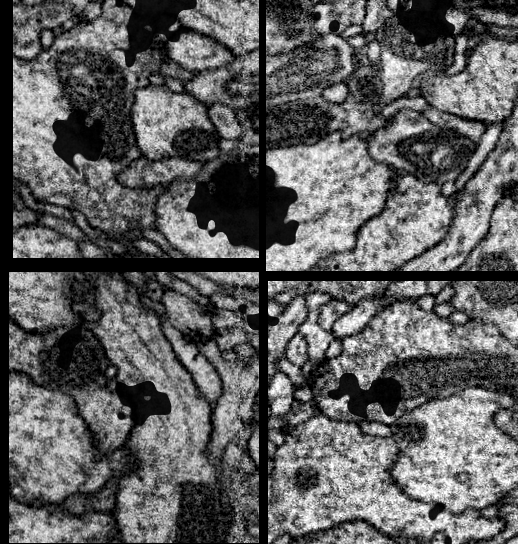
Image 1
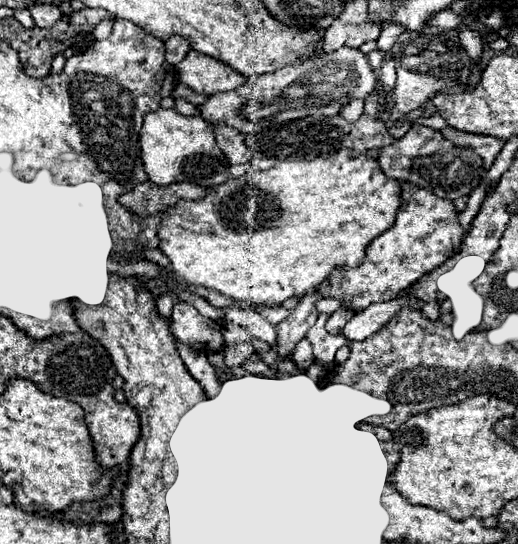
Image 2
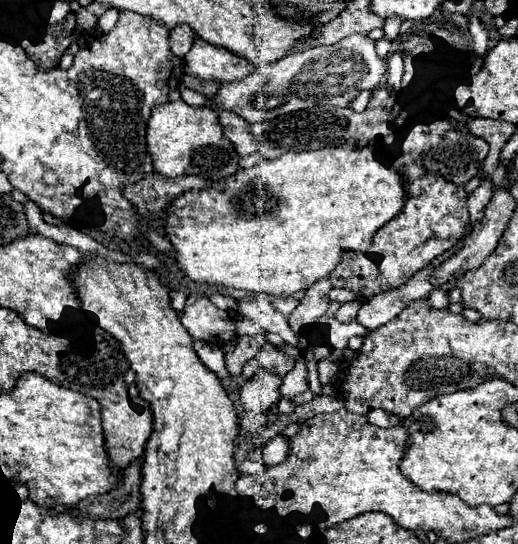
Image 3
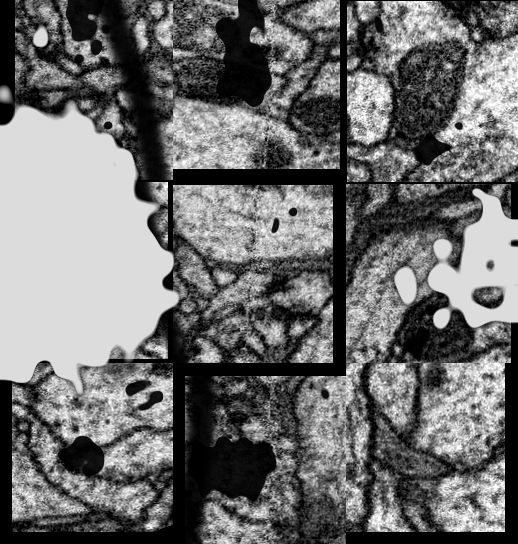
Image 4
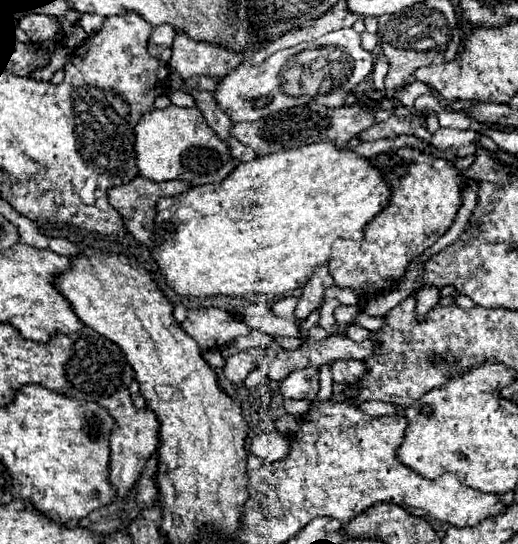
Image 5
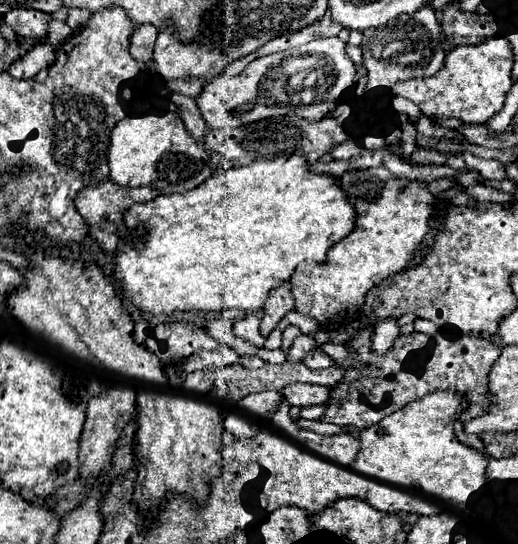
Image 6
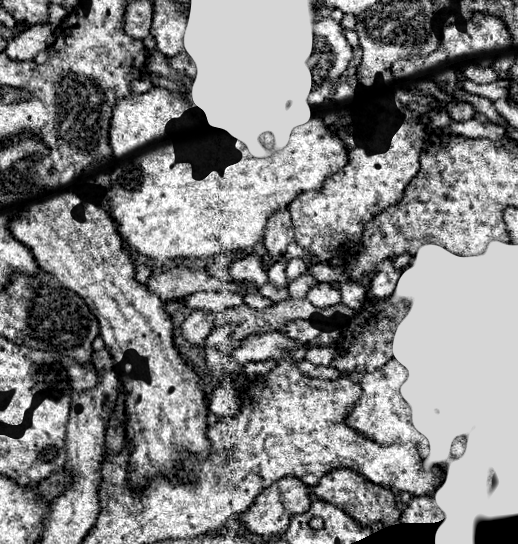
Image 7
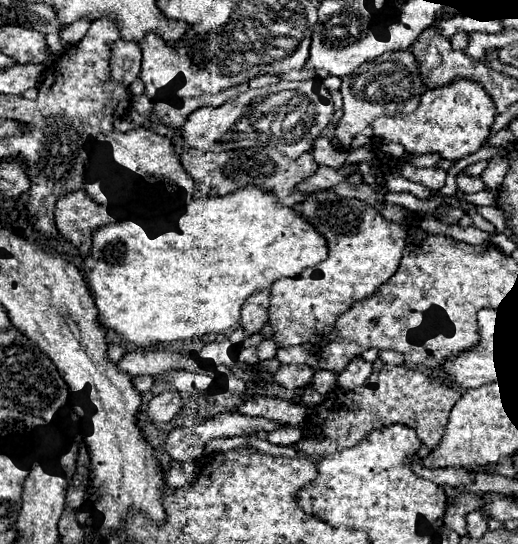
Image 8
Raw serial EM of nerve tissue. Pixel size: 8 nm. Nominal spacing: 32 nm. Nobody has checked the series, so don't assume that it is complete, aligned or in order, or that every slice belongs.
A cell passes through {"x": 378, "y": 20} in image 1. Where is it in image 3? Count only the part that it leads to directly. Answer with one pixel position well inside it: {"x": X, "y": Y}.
{"x": 391, "y": 28}

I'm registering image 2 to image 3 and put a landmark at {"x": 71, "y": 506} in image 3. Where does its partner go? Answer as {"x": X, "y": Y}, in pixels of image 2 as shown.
{"x": 56, "y": 512}

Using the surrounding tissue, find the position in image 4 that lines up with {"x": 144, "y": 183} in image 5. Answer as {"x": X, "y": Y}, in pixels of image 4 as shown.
{"x": 385, "y": 146}

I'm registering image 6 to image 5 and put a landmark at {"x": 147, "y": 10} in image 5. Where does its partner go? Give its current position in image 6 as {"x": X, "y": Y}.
{"x": 132, "y": 11}

